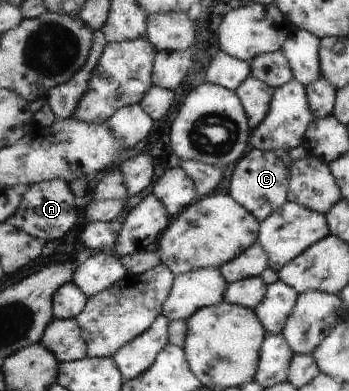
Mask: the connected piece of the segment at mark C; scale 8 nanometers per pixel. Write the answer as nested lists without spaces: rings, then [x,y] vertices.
[[[251,149],[247,151],[235,166],[231,180],[229,180],[228,194],[235,202],[246,207],[261,224],[271,213],[282,208],[289,200],[290,172],[293,159],[288,151],[262,151]]]

